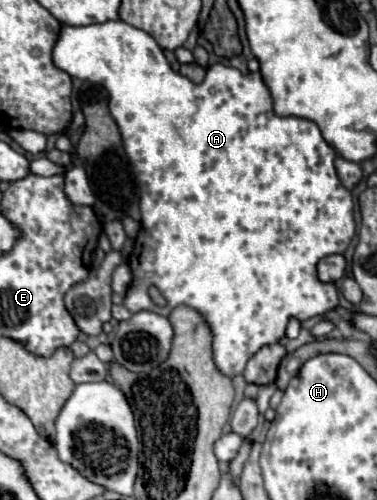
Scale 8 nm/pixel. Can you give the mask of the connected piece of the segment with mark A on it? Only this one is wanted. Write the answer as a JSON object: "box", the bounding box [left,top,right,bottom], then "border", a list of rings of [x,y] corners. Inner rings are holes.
{"box":[53,21,355,379],"border":[[[107,21],[101,25],[87,25],[87,27],[61,27],[59,41],[53,49],[53,61],[59,69],[67,71],[71,77],[91,81],[97,85],[103,85],[109,95],[111,95],[111,115],[119,125],[121,139],[123,139],[123,149],[133,165],[133,173],[139,183],[141,191],[141,229],[135,239],[133,253],[129,257],[129,267],[133,273],[133,281],[123,297],[123,305],[131,311],[153,311],[159,315],[169,315],[177,305],[187,305],[195,311],[201,313],[205,323],[211,327],[211,337],[213,337],[213,359],[217,369],[233,379],[243,373],[247,361],[251,355],[255,355],[263,345],[273,345],[283,339],[285,327],[291,317],[305,321],[315,315],[325,315],[331,309],[339,307],[339,293],[335,283],[321,283],[317,279],[317,263],[331,255],[331,253],[341,253],[347,249],[349,241],[355,235],[355,219],[353,219],[353,197],[351,193],[341,185],[333,161],[335,161],[335,149],[331,149],[325,139],[321,139],[319,127],[301,117],[279,117],[273,113],[271,107],[271,95],[269,89],[261,77],[261,73],[247,73],[243,75],[235,67],[227,67],[223,63],[215,63],[207,67],[207,75],[201,83],[193,83],[187,77],[175,73],[171,65],[167,63],[161,47],[155,43],[151,35],[145,31],[131,27],[123,21]],[[155,285],[163,297],[167,299],[167,307],[157,307],[151,297],[149,297],[149,287]]]}

